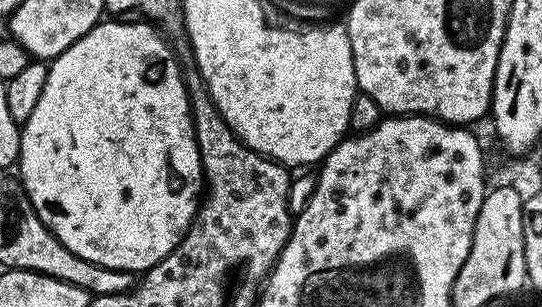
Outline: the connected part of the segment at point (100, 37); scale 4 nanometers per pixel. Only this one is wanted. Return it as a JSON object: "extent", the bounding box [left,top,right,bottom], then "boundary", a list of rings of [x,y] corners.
{"extent":[16,20,204,272],"boundary":[[[103,20],[98,25],[93,26],[90,31],[80,40],[73,42],[69,48],[58,55],[49,63],[50,71],[48,72],[48,80],[44,80],[44,92],[40,92],[40,100],[36,103],[36,108],[32,111],[32,116],[28,116],[28,120],[21,123],[20,129],[22,132],[22,139],[20,140],[20,152],[18,153],[18,161],[16,163],[16,171],[22,177],[22,186],[26,189],[24,195],[25,201],[32,204],[32,208],[40,216],[40,220],[46,227],[54,233],[58,238],[60,244],[64,248],[68,248],[76,256],[82,257],[92,264],[107,266],[108,269],[128,270],[131,272],[145,272],[157,264],[160,260],[164,260],[164,256],[168,256],[178,247],[179,240],[185,236],[186,229],[190,226],[190,221],[194,219],[194,214],[198,211],[198,203],[200,195],[204,190],[204,179],[202,177],[202,161],[200,160],[200,152],[196,144],[196,136],[194,135],[194,125],[192,124],[192,116],[190,115],[190,101],[186,92],[186,85],[182,80],[182,70],[178,67],[178,60],[174,57],[174,51],[165,37],[151,23],[145,20],[134,20],[138,22],[126,22],[130,20]]]}

